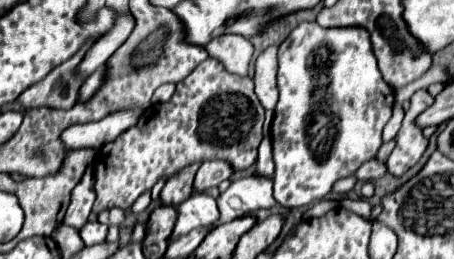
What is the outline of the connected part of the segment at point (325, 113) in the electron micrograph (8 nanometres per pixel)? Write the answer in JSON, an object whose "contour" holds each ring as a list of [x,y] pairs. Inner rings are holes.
{"contour":[[[302,22],[298,24],[290,36],[280,44],[278,48],[278,90],[280,90],[280,100],[276,104],[276,114],[274,114],[274,122],[272,122],[272,150],[274,150],[274,164],[276,164],[276,174],[274,174],[274,198],[278,200],[278,204],[286,206],[286,208],[298,208],[298,206],[308,206],[320,198],[324,198],[330,190],[332,184],[338,178],[344,176],[352,176],[356,174],[356,170],[368,162],[370,158],[376,156],[380,144],[382,144],[382,128],[386,126],[386,122],[392,116],[392,106],[394,106],[394,88],[382,78],[382,72],[378,70],[378,62],[374,58],[372,52],[372,42],[370,42],[370,34],[366,34],[366,30],[362,30],[360,26],[348,26],[348,28],[322,28],[316,22]]]}

